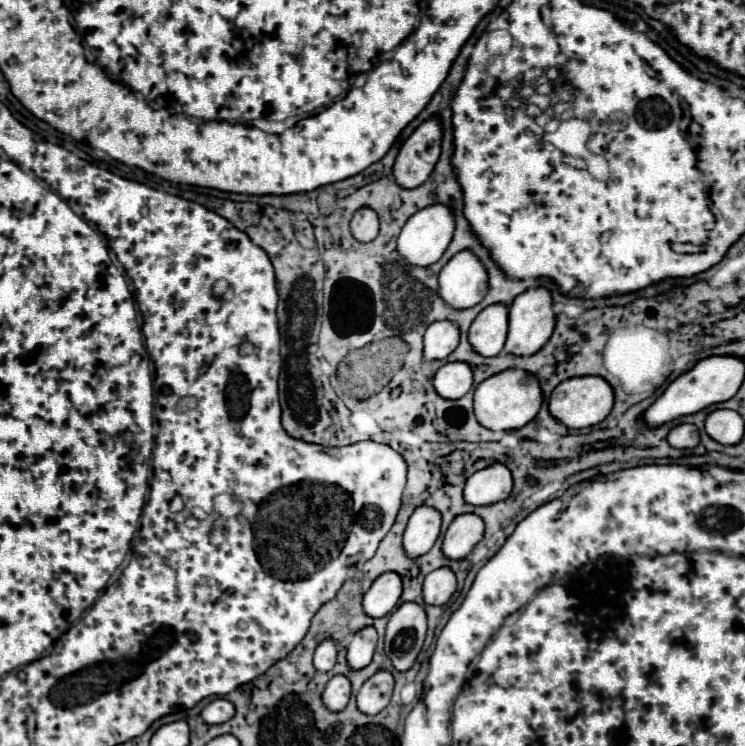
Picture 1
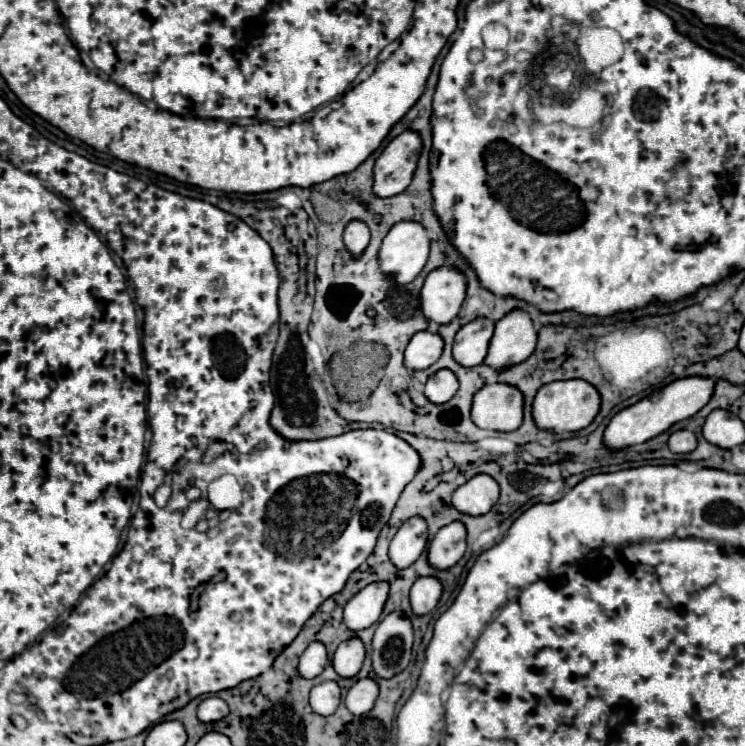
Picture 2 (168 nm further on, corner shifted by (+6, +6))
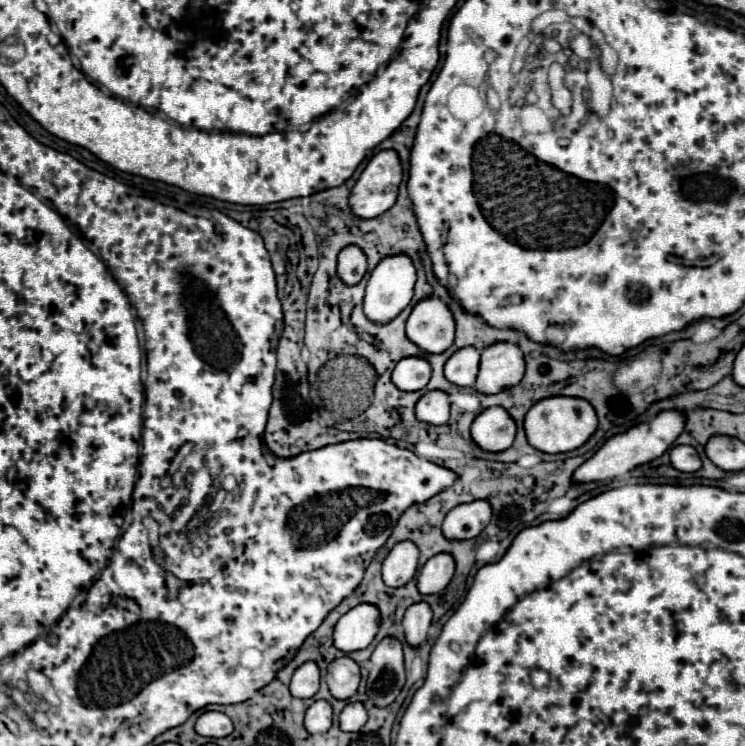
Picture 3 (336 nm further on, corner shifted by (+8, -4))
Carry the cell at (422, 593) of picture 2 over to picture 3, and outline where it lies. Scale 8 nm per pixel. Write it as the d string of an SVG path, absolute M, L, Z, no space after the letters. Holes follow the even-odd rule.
M426 602L412 604L406 610L404 620L402 620L402 626L404 626L404 634L406 634L408 644L420 646L426 640L430 622L432 622L432 608Z

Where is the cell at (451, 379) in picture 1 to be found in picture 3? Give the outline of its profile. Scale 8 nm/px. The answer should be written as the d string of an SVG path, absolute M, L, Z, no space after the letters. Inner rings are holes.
M442 390L426 392L416 404L416 418L428 424L446 424L450 414L450 396Z

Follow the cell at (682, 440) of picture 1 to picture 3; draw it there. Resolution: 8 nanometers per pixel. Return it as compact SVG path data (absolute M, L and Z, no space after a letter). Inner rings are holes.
M674 446L670 450L670 462L680 472L696 472L702 466L702 460L692 446Z

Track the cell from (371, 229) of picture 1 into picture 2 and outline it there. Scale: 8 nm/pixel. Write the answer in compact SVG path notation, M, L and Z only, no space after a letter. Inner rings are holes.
M354 220L346 226L344 230L344 246L348 248L348 252L352 252L352 256L360 256L364 252L364 248L370 242L370 230L364 222Z

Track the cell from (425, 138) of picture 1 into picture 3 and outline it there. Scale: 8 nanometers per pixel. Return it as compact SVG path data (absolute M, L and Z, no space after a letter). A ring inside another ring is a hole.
M396 150L378 152L364 172L360 174L356 186L352 188L350 206L360 218L376 218L390 210L398 198L398 188L402 184L402 164Z

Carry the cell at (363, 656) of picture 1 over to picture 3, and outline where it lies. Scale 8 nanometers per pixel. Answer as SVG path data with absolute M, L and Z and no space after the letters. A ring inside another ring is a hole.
M342 656L342 658L334 660L328 666L326 682L328 682L328 688L330 688L330 692L332 692L334 698L346 700L346 698L354 696L356 690L358 690L360 668L358 668L358 664L352 658Z

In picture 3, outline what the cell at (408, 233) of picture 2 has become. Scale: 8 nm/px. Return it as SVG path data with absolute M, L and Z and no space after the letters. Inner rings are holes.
M392 254L378 262L378 266L372 270L366 296L364 296L364 312L372 322L388 322L390 318L398 316L412 300L414 296L414 284L416 284L416 268L408 254Z

